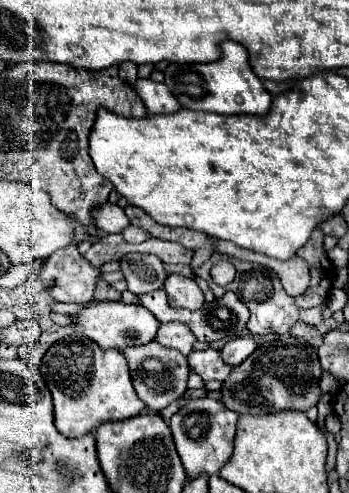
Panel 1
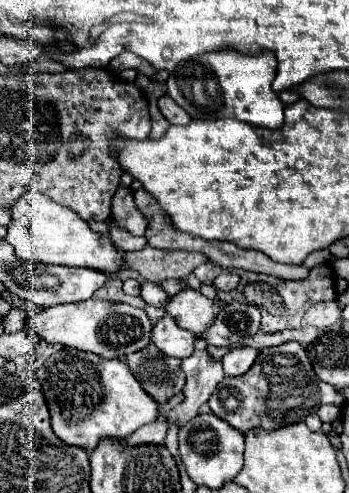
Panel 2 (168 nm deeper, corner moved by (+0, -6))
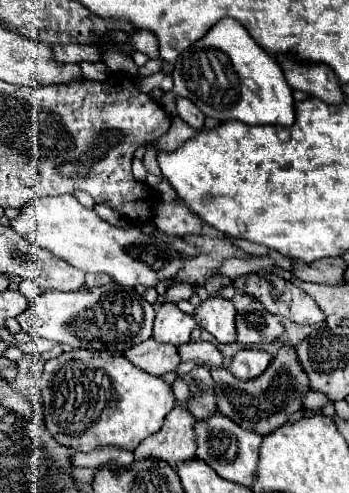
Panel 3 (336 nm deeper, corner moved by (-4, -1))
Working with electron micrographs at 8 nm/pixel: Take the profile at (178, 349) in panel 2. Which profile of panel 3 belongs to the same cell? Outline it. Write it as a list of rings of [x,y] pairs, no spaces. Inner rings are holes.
[[[163,303],[157,307],[157,317],[153,325],[153,339],[159,343],[171,343],[181,347],[189,343],[191,331],[197,327],[191,315],[179,311],[175,303]]]

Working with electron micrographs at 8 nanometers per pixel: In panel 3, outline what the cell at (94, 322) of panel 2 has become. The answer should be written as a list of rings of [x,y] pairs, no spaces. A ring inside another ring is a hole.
[[[117,283],[81,289],[75,293],[39,293],[35,301],[31,301],[17,317],[21,329],[33,337],[45,337],[55,343],[65,343],[73,349],[95,349],[111,353],[125,353],[131,349],[131,345],[147,341],[153,333],[153,319],[153,307],[133,289],[121,289]]]

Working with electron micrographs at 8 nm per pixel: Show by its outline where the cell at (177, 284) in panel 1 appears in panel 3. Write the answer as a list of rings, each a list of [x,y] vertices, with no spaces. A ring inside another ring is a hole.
[[[217,295],[217,297],[203,299],[195,307],[193,317],[197,325],[209,331],[219,343],[233,343],[235,341],[235,313],[237,311],[233,303]]]

